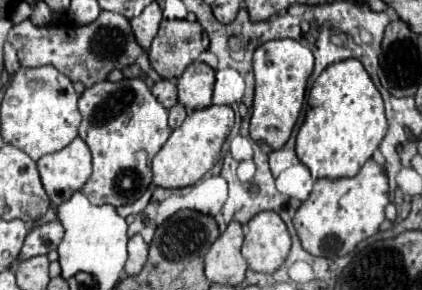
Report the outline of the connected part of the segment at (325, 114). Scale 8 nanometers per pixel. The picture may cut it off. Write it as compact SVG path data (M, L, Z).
M358 59L336 61L322 71L310 89L306 119L296 135L296 153L314 179L352 177L378 149L386 129L384 101L364 65Z

